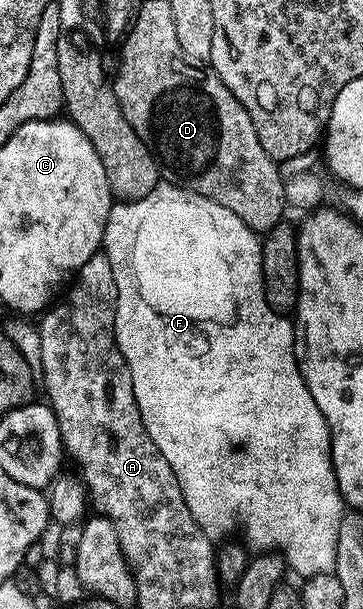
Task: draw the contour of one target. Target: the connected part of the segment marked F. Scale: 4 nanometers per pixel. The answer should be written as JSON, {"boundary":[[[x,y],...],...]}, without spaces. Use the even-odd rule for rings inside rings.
{"boundary":[[[160,182],[155,185],[155,188],[149,194],[145,194],[145,198],[140,200],[129,200],[126,202],[112,203],[109,210],[109,218],[107,225],[103,231],[102,247],[105,249],[105,254],[109,258],[109,266],[113,266],[113,282],[117,284],[117,298],[121,301],[115,318],[115,344],[121,350],[121,354],[125,358],[125,362],[129,366],[129,374],[133,378],[133,390],[137,396],[137,406],[141,410],[141,422],[145,422],[145,430],[149,434],[149,438],[153,438],[153,442],[157,446],[157,450],[161,450],[161,454],[165,458],[165,462],[169,462],[169,466],[173,470],[173,474],[177,474],[177,482],[183,491],[185,502],[189,506],[189,510],[193,514],[193,518],[200,526],[207,531],[208,536],[218,538],[226,532],[231,532],[235,528],[235,523],[239,523],[243,527],[242,543],[248,549],[254,550],[256,553],[262,554],[272,550],[278,550],[288,569],[291,568],[300,578],[308,578],[313,575],[319,575],[322,572],[334,573],[335,559],[337,558],[337,538],[341,530],[341,522],[345,515],[345,505],[343,495],[339,492],[337,486],[337,478],[333,470],[333,462],[331,461],[331,431],[325,422],[325,418],[321,414],[321,410],[317,410],[317,402],[313,402],[313,394],[309,394],[309,390],[305,386],[305,382],[299,373],[299,363],[295,357],[295,325],[290,319],[287,320],[279,312],[294,313],[295,297],[297,295],[297,261],[295,259],[295,238],[296,233],[293,228],[287,225],[287,222],[281,222],[277,226],[273,226],[262,237],[263,252],[259,249],[260,237],[249,226],[245,226],[245,222],[241,222],[241,218],[237,218],[237,214],[233,214],[233,210],[225,210],[225,206],[221,206],[217,202],[213,202],[209,198],[205,198],[201,194],[191,192],[188,188],[178,188],[176,184],[168,184]],[[155,344],[159,344],[159,397],[154,400],[151,396],[145,396],[143,392],[147,392],[155,384]]]}

